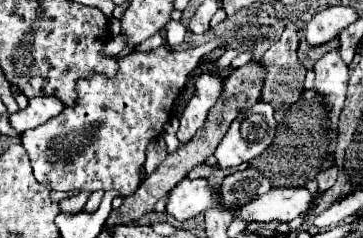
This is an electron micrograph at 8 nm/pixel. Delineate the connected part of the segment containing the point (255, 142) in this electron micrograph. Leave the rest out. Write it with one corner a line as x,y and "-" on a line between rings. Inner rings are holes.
256,102
232,122
230,130
218,144
214,152
218,166
234,168
242,162
250,162
272,144
274,132
274,108
266,102

